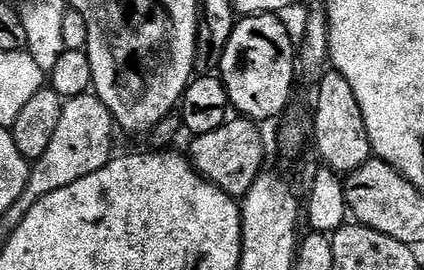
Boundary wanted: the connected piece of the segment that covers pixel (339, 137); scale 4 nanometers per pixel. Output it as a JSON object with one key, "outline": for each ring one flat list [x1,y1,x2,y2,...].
{"outline":[[326,72,323,76,322,83,319,84,319,108,313,117,311,134,312,137,313,134,317,137,317,150,321,153,321,162,341,176,352,174,364,162,370,161,369,137,367,136,367,128,363,120,361,105,359,100,355,100,355,92,351,92,351,84,347,84,347,80,342,74]]}

